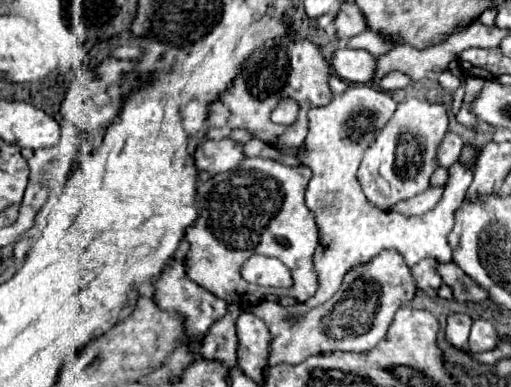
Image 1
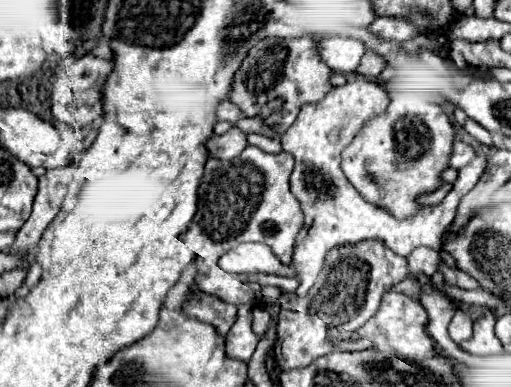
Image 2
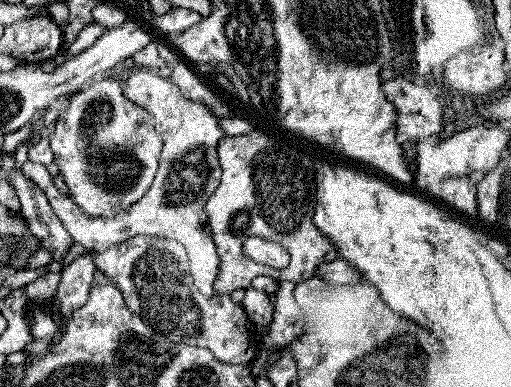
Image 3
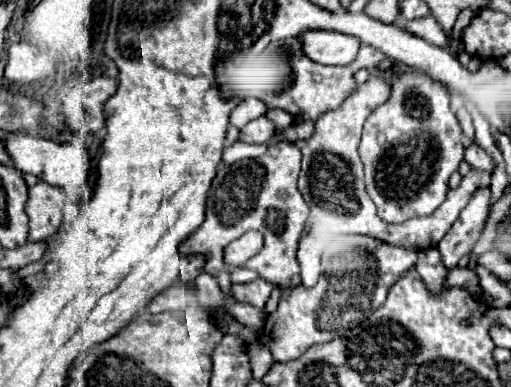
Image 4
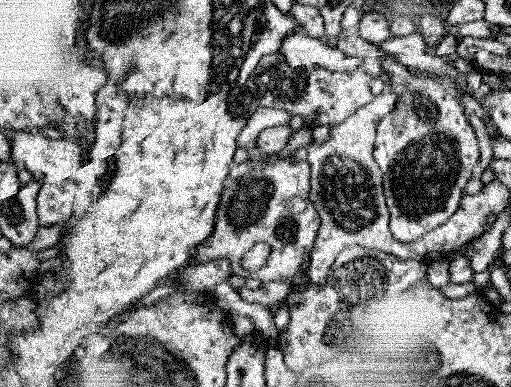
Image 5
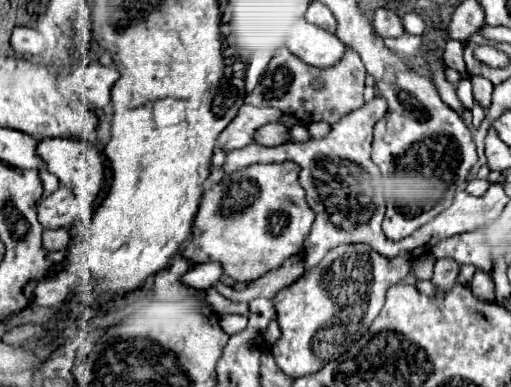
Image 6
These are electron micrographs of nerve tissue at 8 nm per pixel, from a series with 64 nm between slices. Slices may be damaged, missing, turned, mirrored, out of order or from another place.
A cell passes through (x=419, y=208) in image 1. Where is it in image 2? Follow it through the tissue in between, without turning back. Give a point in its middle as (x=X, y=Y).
(x=427, y=199)

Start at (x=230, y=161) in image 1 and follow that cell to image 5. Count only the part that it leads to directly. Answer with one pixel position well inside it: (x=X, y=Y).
(x=270, y=142)

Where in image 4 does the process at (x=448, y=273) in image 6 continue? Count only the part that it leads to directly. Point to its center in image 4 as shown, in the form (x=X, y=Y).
(x=459, y=241)

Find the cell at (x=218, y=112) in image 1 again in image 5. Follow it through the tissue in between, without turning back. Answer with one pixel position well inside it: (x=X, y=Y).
(x=266, y=118)

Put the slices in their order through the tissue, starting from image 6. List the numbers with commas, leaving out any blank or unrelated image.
6, 5, 4, 3, 2, 1

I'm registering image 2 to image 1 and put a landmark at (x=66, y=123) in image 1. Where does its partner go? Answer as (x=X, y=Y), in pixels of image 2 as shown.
(x=58, y=124)

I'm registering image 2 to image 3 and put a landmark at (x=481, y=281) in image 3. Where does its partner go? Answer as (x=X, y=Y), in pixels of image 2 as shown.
(x=54, y=313)

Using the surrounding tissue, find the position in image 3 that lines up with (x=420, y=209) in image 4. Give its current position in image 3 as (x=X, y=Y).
(x=94, y=208)

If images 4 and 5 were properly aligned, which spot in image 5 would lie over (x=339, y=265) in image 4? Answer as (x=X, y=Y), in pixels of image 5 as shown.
(x=351, y=277)

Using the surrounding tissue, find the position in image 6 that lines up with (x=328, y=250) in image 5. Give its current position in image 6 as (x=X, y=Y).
(x=323, y=246)

